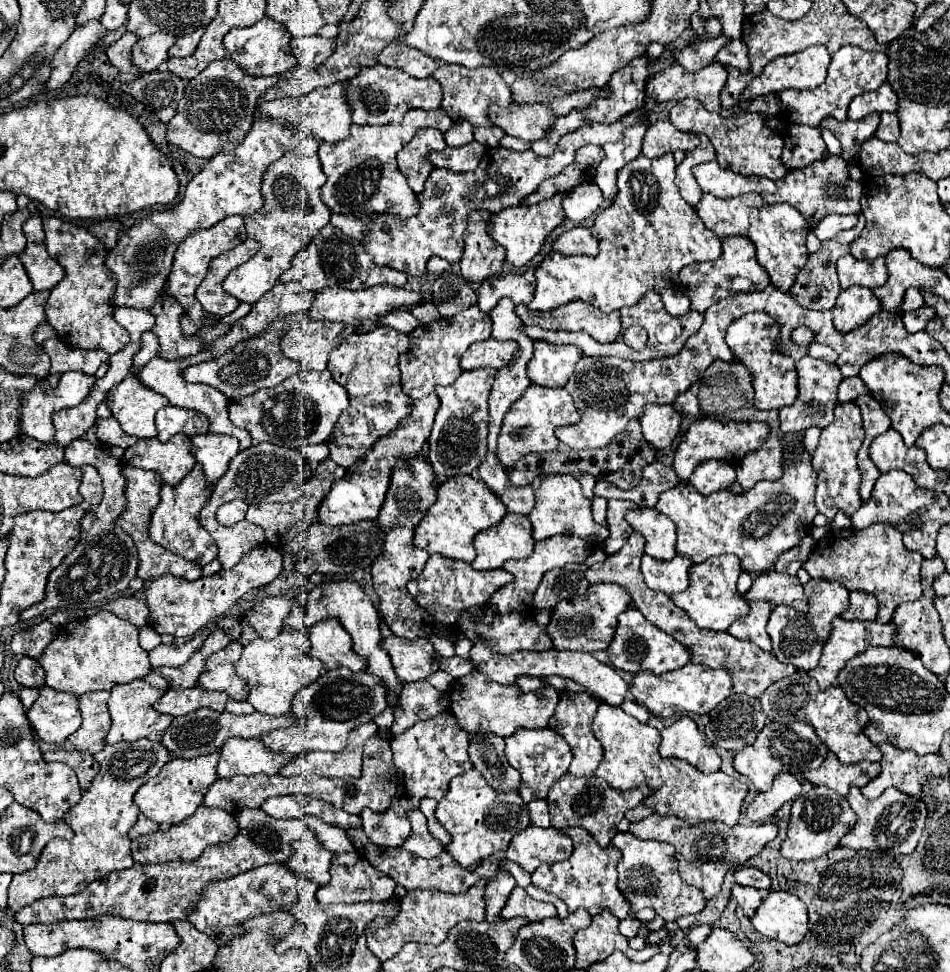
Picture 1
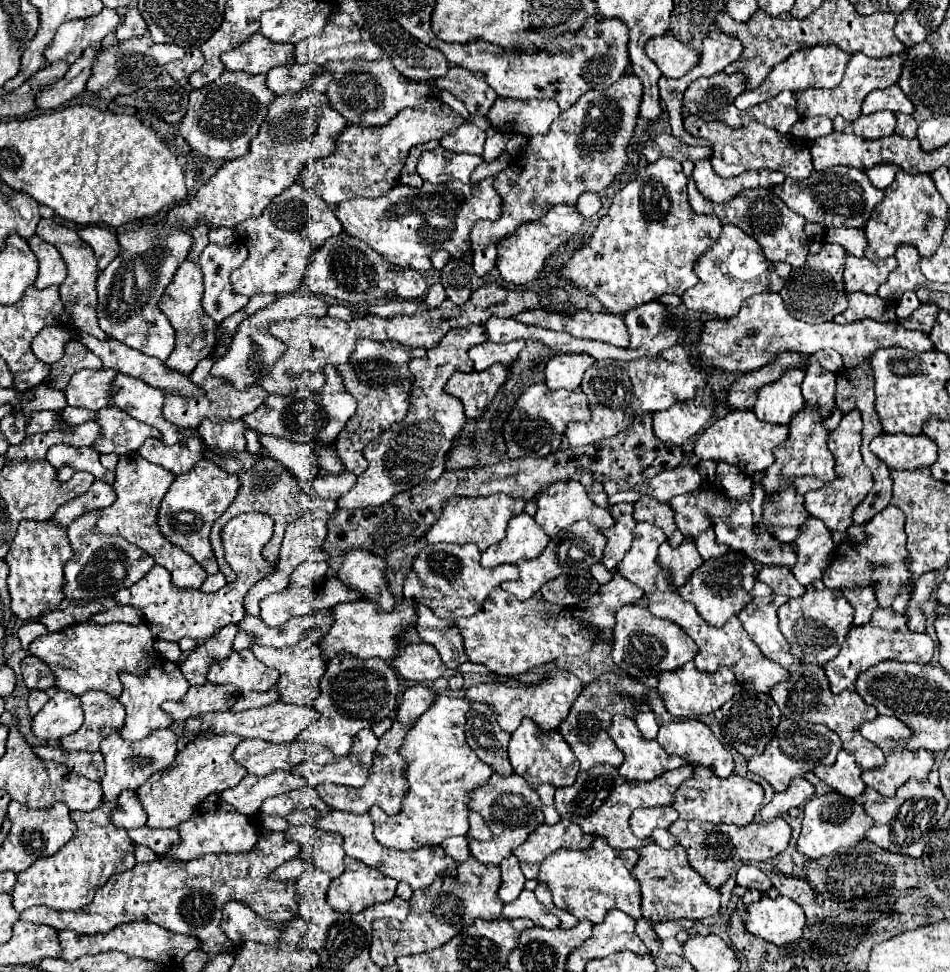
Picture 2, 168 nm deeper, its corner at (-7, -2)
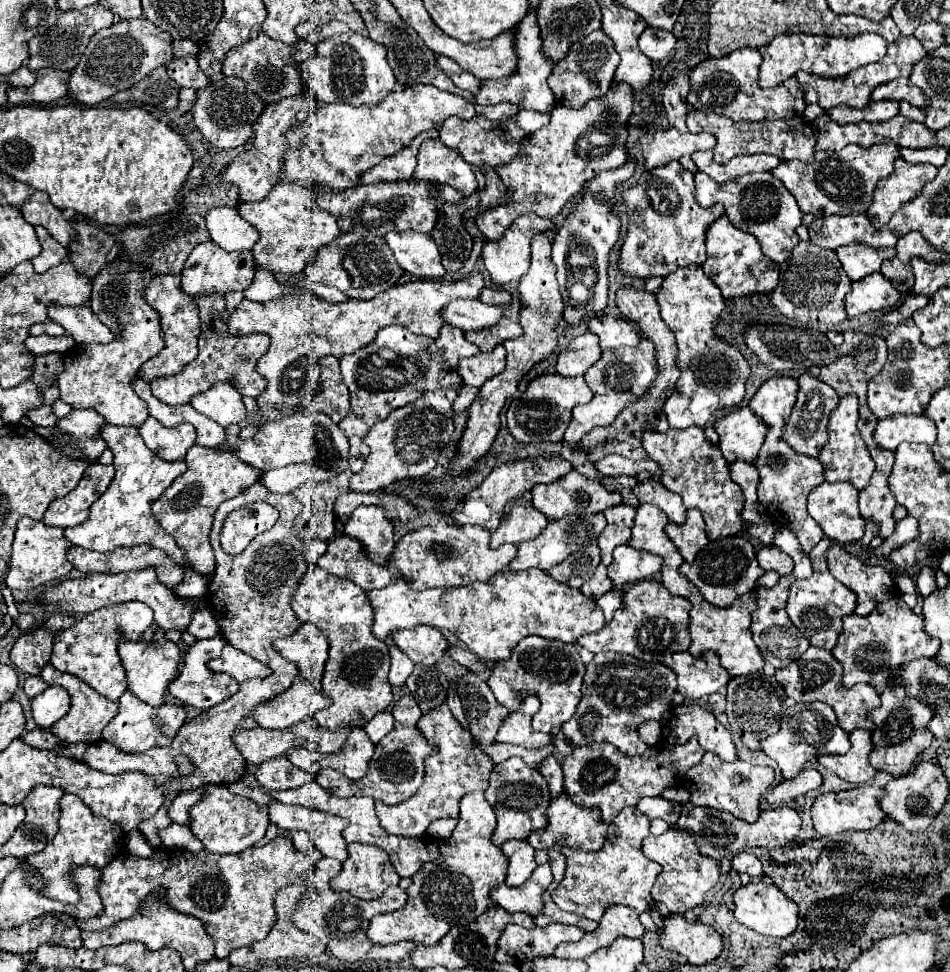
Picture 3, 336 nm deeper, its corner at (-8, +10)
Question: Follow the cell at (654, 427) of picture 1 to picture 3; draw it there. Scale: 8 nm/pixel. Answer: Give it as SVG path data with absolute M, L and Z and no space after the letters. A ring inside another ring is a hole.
M687 266L665 276L659 292L655 292L655 298L661 318L675 334L677 368L681 370L675 390L665 402L669 426L679 430L705 426L717 410L741 404L745 396L745 382L751 374L745 356L715 334L715 322L725 308L725 300L721 290L703 274L701 266Z

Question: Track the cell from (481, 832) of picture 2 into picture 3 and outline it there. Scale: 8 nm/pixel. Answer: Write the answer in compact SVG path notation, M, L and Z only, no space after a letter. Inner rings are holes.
M483 792L465 794L459 808L459 822L453 834L441 842L439 858L425 864L413 876L413 884L407 888L405 908L371 920L367 930L369 940L383 946L401 940L415 940L417 944L433 946L453 926L473 922L481 916L491 904L489 890L505 882L509 866L501 848L491 842L495 826L495 812L487 804Z

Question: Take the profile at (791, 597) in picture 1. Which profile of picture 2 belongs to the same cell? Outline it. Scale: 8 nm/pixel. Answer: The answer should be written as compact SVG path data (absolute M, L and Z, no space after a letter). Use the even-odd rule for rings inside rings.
M764 566L758 572L758 580L768 584L774 594L784 594L788 598L800 598L804 596L804 586L794 578L790 568L784 566Z

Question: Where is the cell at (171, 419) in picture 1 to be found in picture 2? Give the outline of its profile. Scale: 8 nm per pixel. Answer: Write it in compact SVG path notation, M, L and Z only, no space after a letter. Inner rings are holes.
M204 358L196 368L194 372L190 374L192 380L206 392L204 398L182 398L182 396L172 396L168 394L166 400L164 400L164 418L174 424L180 432L184 430L196 430L200 426L202 420L212 420L212 422L222 422L222 420L238 420L242 418L244 414L252 412L254 408L258 408L258 404L262 404L266 398L268 398L268 392L260 386L254 386L250 390L244 390L244 392L238 392L236 388L232 388L226 380L218 380L218 378L212 378L210 374L210 368L212 368L212 358Z

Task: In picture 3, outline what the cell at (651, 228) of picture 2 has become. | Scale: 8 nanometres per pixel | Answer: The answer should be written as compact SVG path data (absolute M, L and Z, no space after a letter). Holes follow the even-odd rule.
M677 160L667 166L643 172L635 186L625 190L623 200L629 206L629 232L621 246L621 270L637 280L649 276L667 276L677 268L705 262L705 232L723 216L723 206L701 208L693 196L693 174Z

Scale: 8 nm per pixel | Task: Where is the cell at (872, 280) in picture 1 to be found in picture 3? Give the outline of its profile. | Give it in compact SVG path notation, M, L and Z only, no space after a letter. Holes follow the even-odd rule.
M851 242L837 250L837 258L851 280L861 280L873 272L879 272L883 260L889 260L895 254L895 248L875 250L857 242Z

